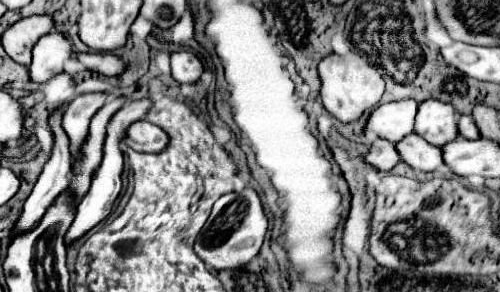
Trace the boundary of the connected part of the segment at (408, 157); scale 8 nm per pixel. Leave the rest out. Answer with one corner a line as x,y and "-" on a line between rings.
407,135
403,141
395,145
399,149
399,157
403,163
413,167
415,171
435,171
443,165
441,149
435,145
429,145
419,135

